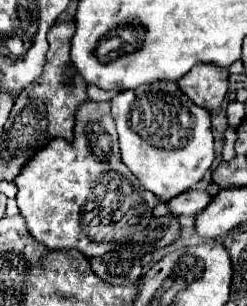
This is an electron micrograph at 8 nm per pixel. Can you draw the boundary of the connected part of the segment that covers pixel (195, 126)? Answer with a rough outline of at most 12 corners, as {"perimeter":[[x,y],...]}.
{"perimeter":[[177,83],[121,91],[123,163],[169,201],[215,159],[211,113]]}

